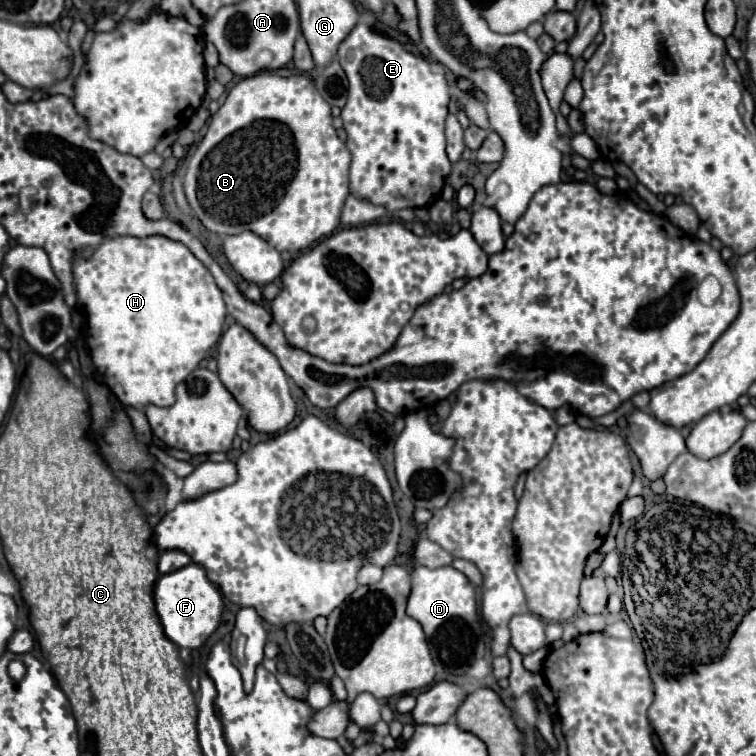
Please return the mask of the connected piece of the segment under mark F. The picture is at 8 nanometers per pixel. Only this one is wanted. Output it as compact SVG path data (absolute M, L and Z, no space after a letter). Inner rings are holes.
M189 563L179 571L161 575L153 587L153 599L165 635L177 647L187 647L187 649L199 649L209 639L209 635L217 629L221 613L225 609L219 589L205 577L203 567L199 567L197 563Z

